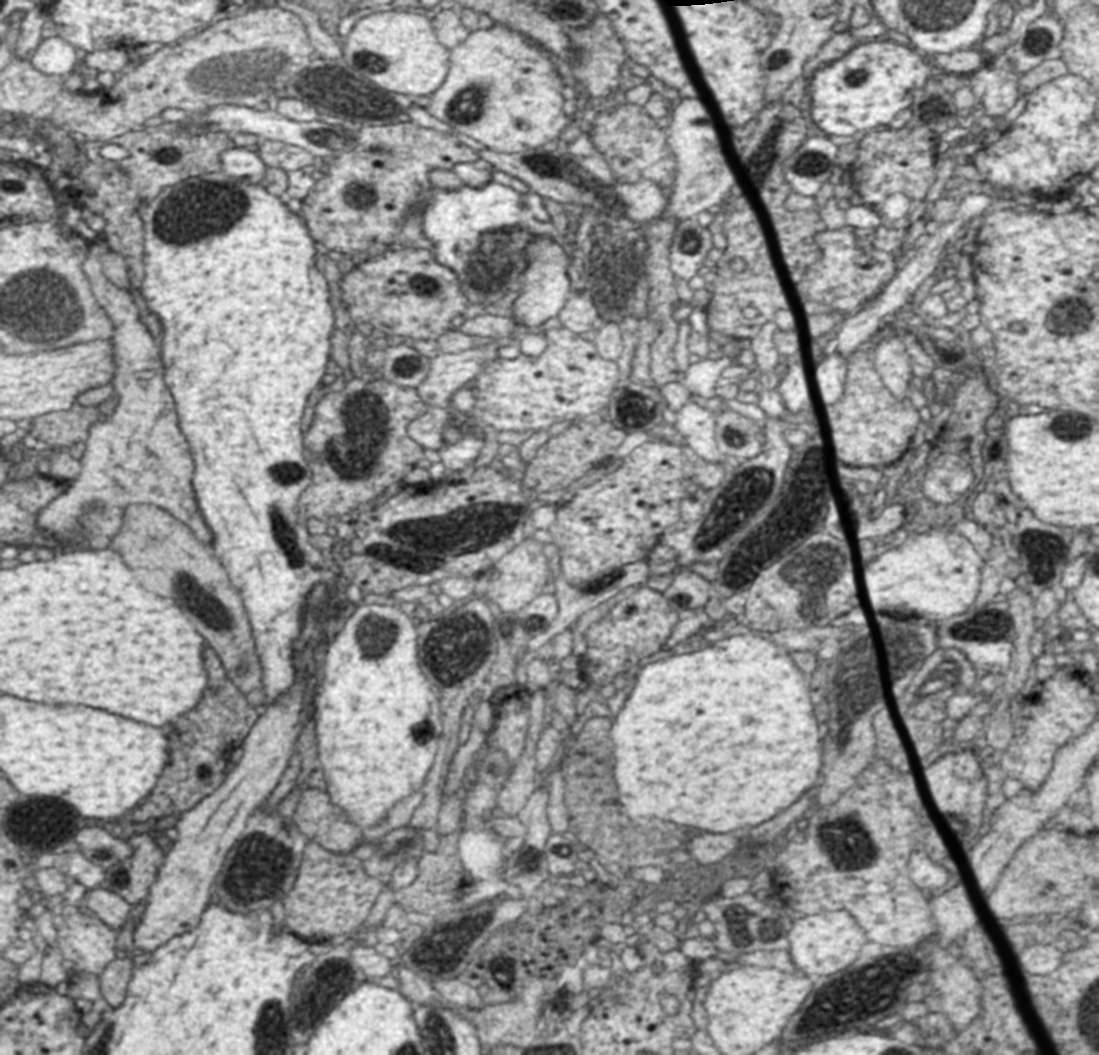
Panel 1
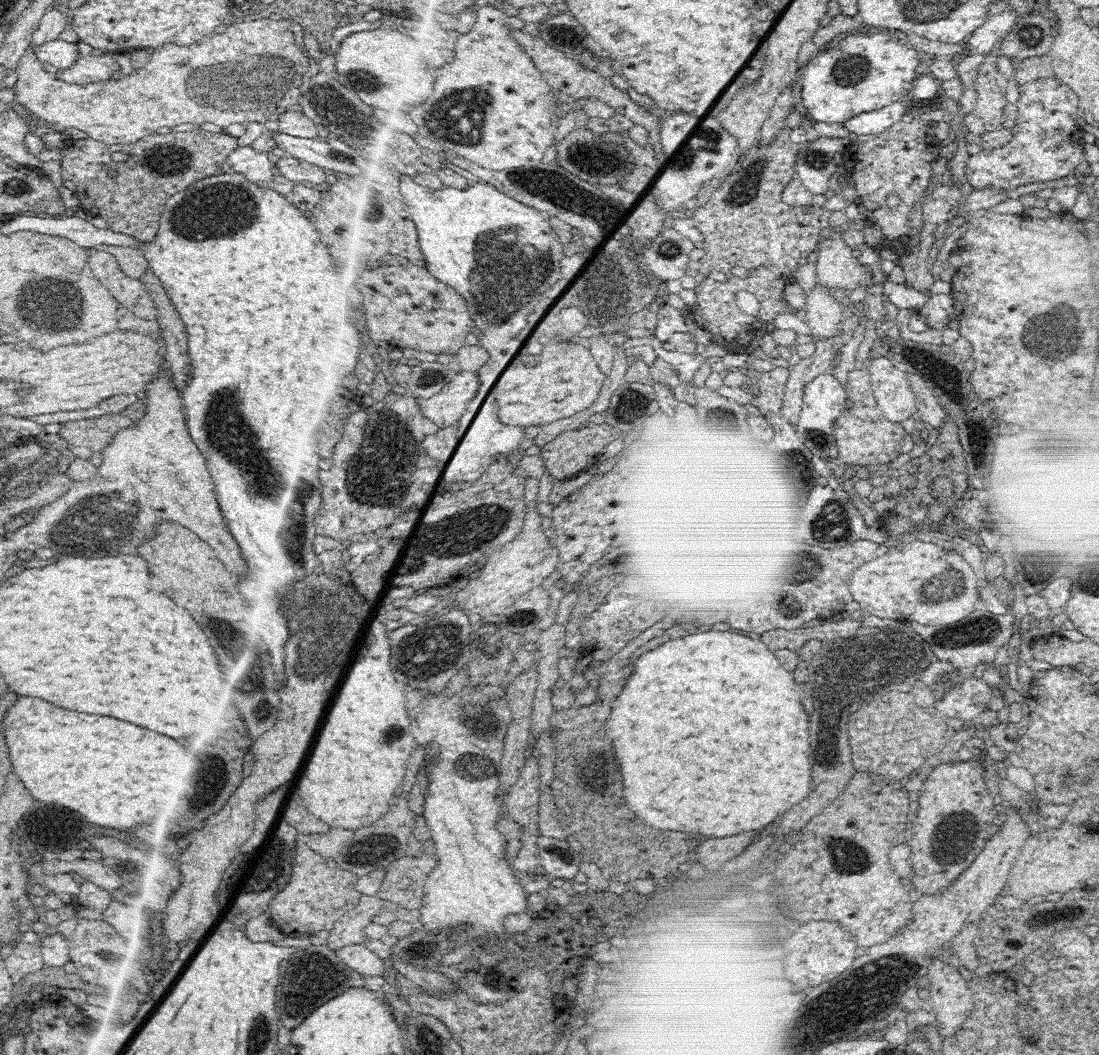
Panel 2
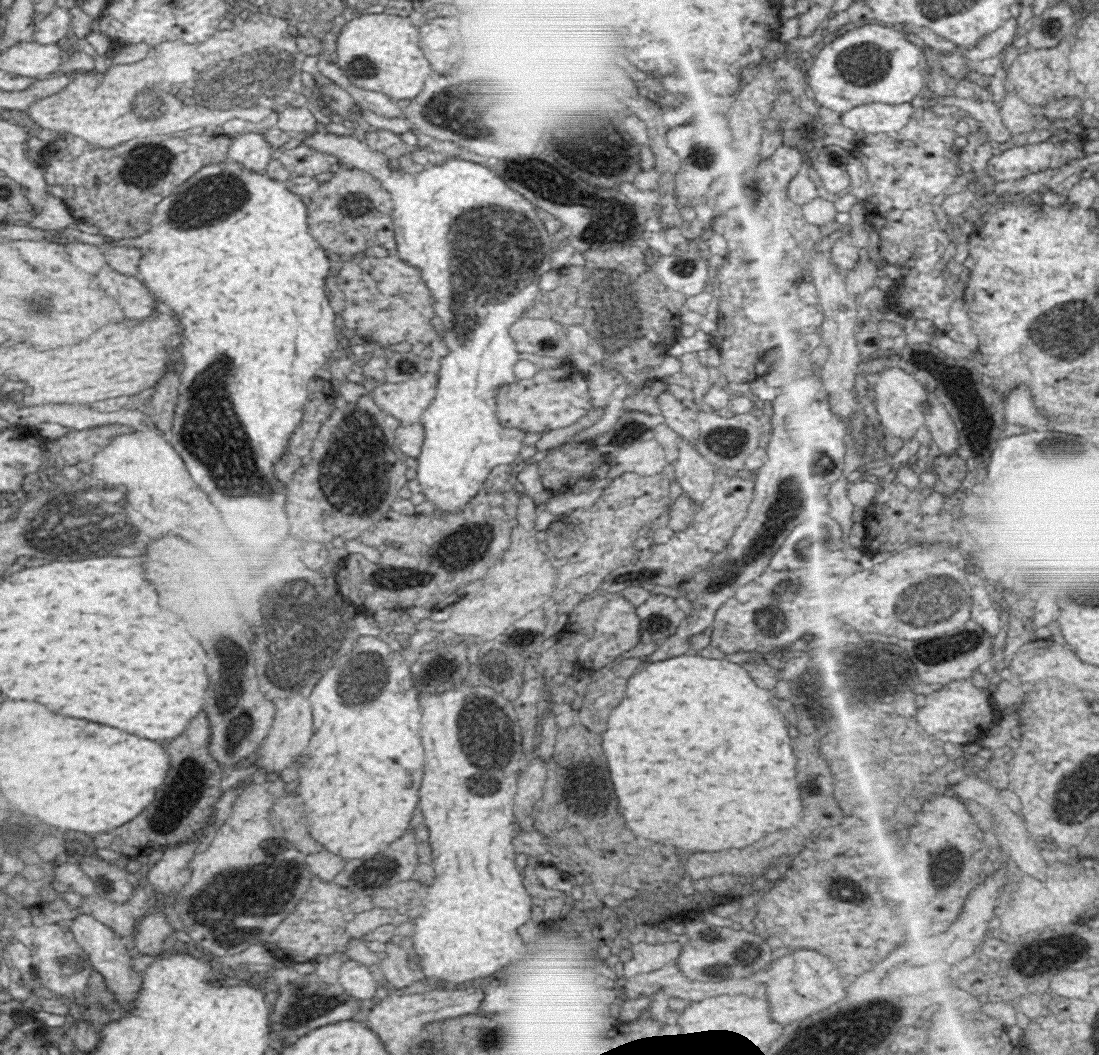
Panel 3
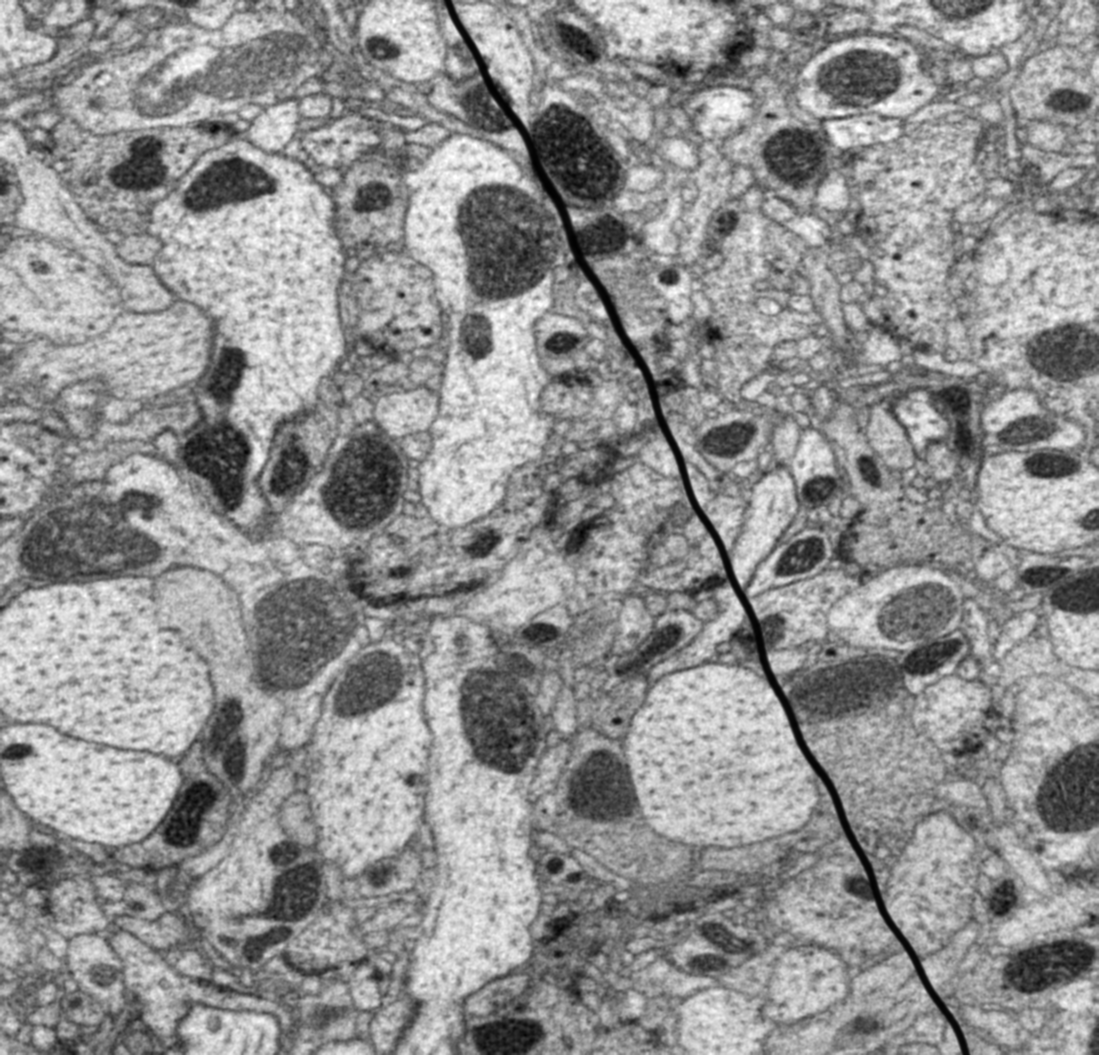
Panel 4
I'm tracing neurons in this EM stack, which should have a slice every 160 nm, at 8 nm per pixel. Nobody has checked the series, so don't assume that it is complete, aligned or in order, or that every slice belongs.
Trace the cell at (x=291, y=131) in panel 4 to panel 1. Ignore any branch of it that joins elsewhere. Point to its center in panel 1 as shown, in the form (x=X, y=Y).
(x=247, y=166)

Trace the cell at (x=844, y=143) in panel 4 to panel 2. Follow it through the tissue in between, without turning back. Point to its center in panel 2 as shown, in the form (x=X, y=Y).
(x=872, y=123)

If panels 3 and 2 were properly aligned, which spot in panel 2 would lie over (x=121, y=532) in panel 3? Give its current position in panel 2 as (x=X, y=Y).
(x=137, y=539)

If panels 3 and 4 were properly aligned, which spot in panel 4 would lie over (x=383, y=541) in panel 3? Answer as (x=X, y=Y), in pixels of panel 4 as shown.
(x=395, y=535)

